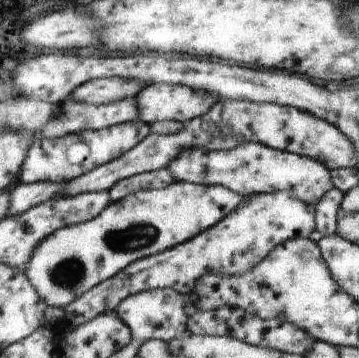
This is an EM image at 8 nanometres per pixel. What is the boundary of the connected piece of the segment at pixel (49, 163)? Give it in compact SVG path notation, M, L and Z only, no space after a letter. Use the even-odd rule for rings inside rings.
M137 119L104 130L85 130L55 139L43 138L38 135L24 163L24 169L19 175L19 182L34 184L53 181L63 184L127 154L132 147L143 142L150 133L151 125Z

